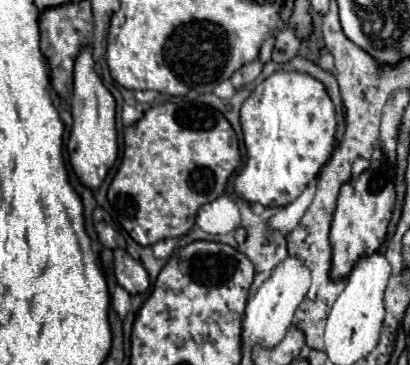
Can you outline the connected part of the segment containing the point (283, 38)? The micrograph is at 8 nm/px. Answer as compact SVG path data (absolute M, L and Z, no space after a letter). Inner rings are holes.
M284 28L276 34L276 44L272 52L274 62L288 62L288 58L294 58L298 54L300 40L292 28Z

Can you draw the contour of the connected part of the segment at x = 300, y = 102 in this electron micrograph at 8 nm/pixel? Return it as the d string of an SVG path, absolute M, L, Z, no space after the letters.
M274 72L262 80L240 110L248 160L234 180L234 190L248 202L282 208L294 202L330 158L336 132L334 104L326 86L304 72Z

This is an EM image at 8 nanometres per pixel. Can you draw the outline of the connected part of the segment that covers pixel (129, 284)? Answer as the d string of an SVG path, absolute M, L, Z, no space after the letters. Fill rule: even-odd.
M114 250L114 274L118 284L130 294L142 294L148 290L150 280L140 260L134 260L126 250Z

